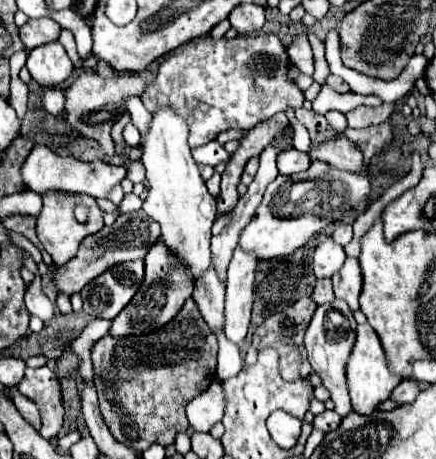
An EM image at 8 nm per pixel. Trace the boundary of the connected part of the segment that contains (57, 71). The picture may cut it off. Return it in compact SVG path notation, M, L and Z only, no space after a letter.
M58 41L32 49L28 55L26 67L28 67L32 79L42 87L52 87L52 85L64 83L66 77L74 69L64 47Z

